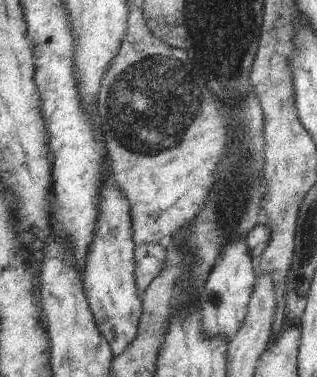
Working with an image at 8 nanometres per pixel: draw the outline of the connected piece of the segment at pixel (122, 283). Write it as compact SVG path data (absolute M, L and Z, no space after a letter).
M111 176L103 192L101 218L95 232L95 240L91 244L91 252L87 256L83 292L87 296L89 308L93 312L101 336L105 336L105 340L109 342L113 356L121 356L121 352L125 352L137 336L143 300L135 282L135 244L133 244L129 202L123 196L123 192L119 192L119 188L113 184Z

